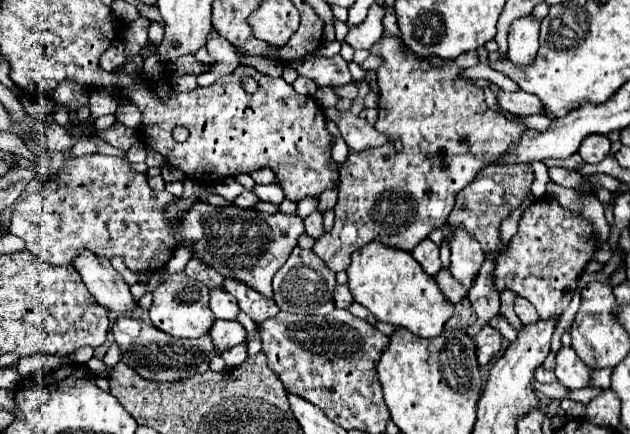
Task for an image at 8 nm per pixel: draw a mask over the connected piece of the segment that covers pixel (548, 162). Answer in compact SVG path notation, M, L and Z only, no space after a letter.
M578 153L573 154L567 159L546 159L543 161L548 169L552 167L563 167L570 170L576 170L584 165L584 161Z

